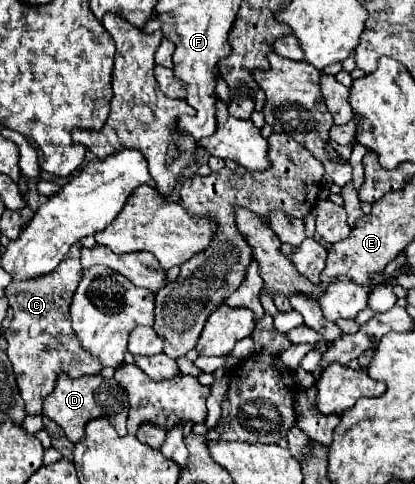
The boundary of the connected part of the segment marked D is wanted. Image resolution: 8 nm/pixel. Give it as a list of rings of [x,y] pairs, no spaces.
[[[59,375],[53,393],[43,401],[43,415],[53,419],[73,443],[77,443],[85,435],[87,421],[97,417],[111,419],[111,425],[115,427],[115,431],[119,435],[127,435],[127,429],[125,429],[127,411],[129,411],[129,405],[127,405],[125,391],[113,379],[103,379],[99,375],[85,375],[79,379]]]

